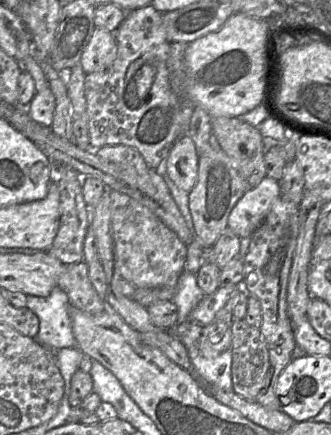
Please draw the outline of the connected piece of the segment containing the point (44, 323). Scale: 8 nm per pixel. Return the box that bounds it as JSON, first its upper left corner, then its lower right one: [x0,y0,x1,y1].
[27,286,77,351]

